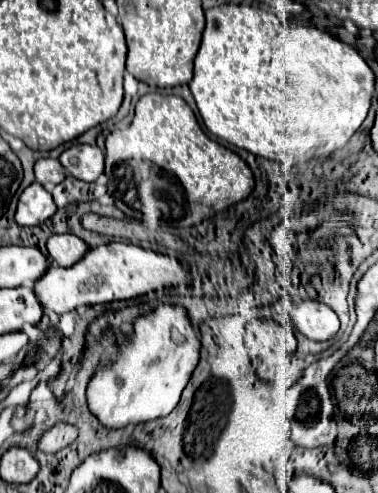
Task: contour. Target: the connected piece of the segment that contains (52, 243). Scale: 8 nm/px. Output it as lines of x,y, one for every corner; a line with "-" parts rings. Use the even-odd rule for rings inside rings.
55,234
47,240
47,252
59,266
71,266
87,252
87,244
75,234

